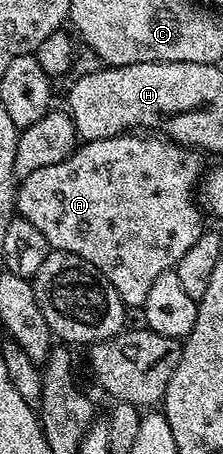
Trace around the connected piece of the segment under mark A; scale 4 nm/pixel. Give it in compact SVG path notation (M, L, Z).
M122 134L102 140L87 140L74 148L73 153L63 162L43 166L23 177L18 186L16 215L22 216L37 226L43 232L50 249L58 252L70 252L83 257L87 262L91 262L91 266L99 269L107 278L107 282L111 282L111 286L115 286L115 290L122 302L125 303L126 309L137 308L137 310L141 310L145 307L147 293L151 291L155 278L159 278L159 274L176 269L179 258L183 258L183 254L187 254L187 250L191 250L191 246L195 246L195 242L199 242L201 237L203 212L199 207L198 197L195 195L207 168L207 164L204 164L201 159L203 156L200 151L186 148L160 134Z

